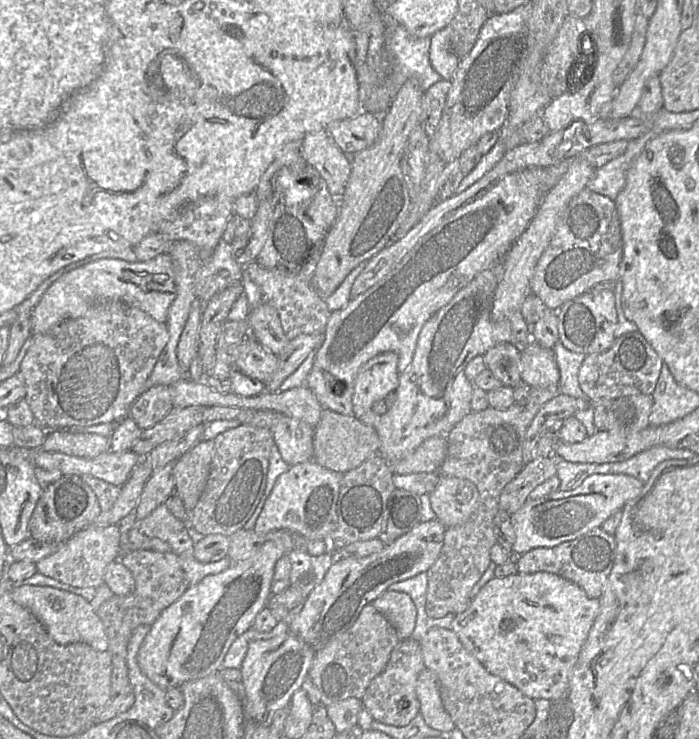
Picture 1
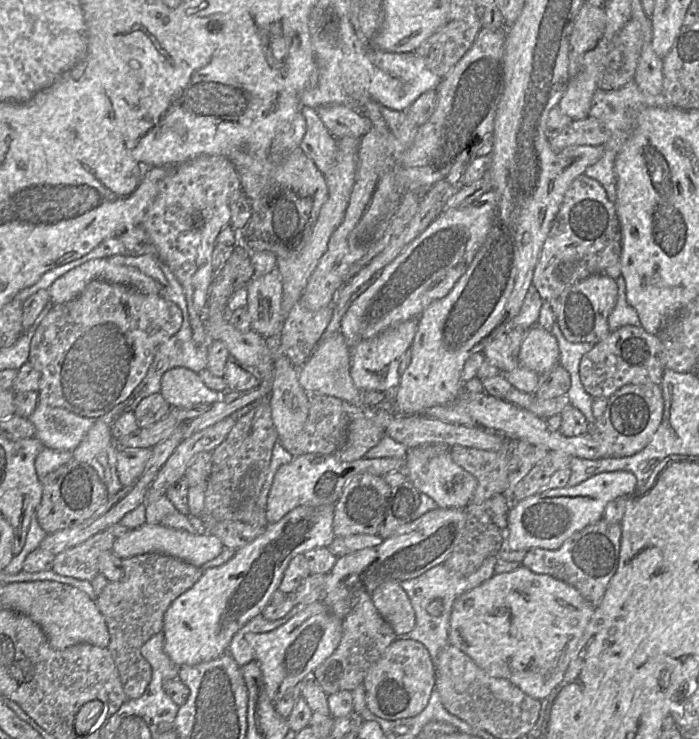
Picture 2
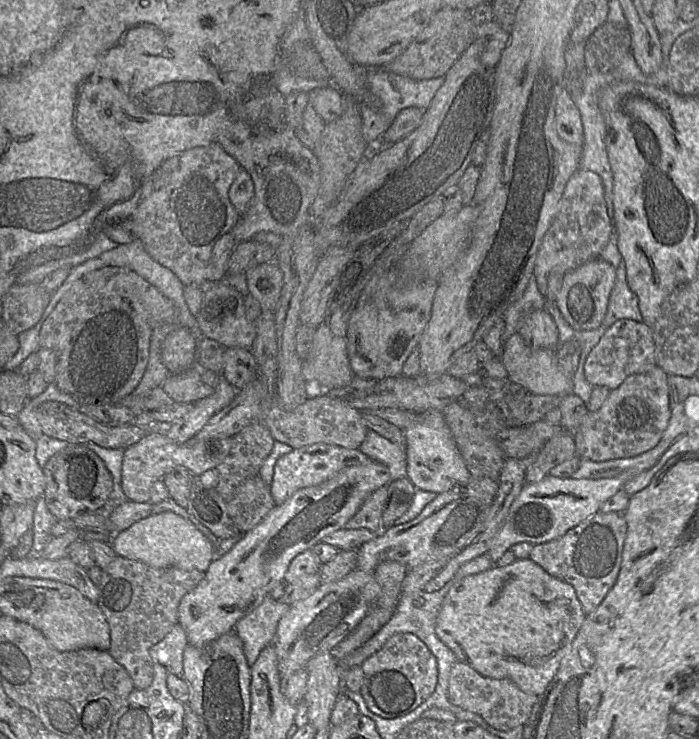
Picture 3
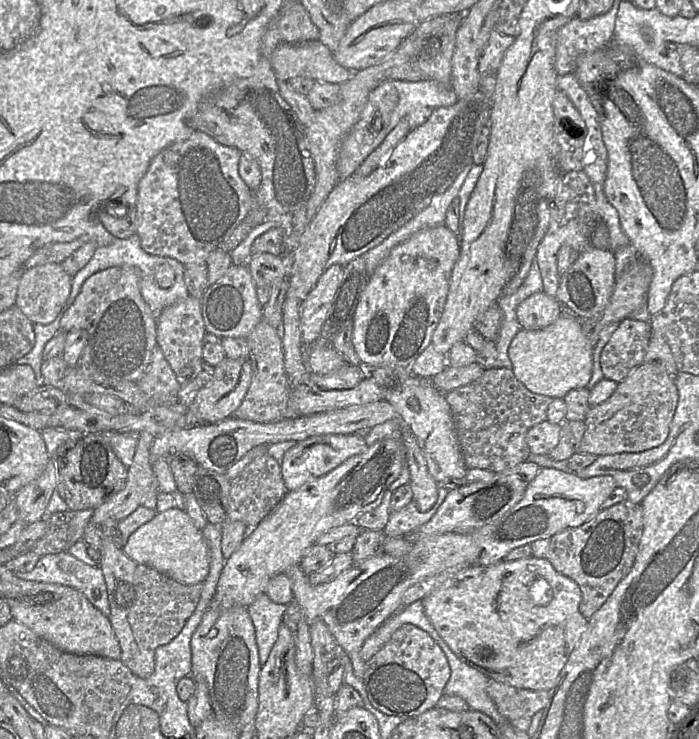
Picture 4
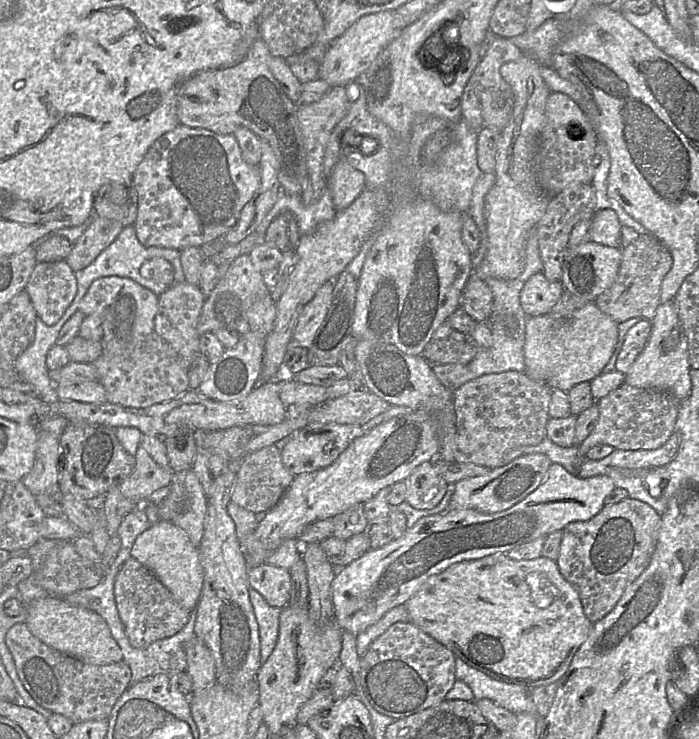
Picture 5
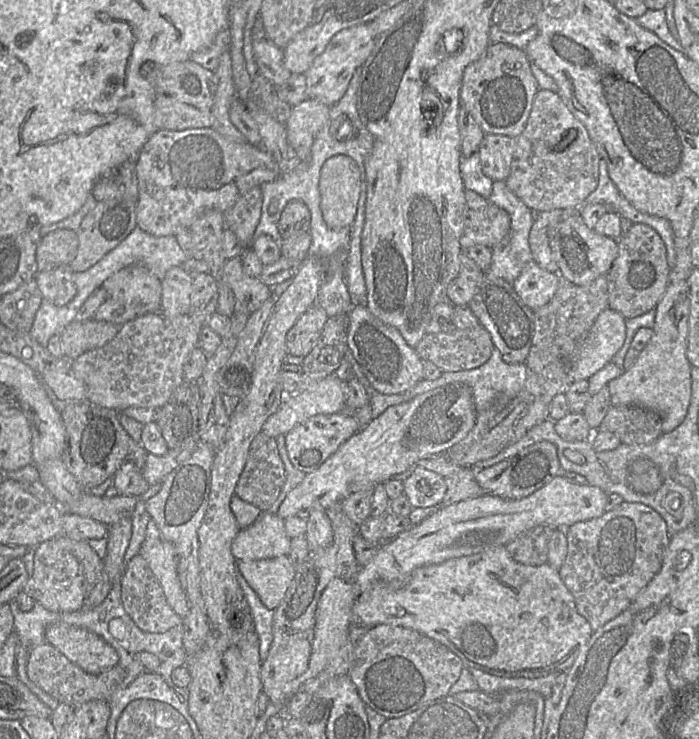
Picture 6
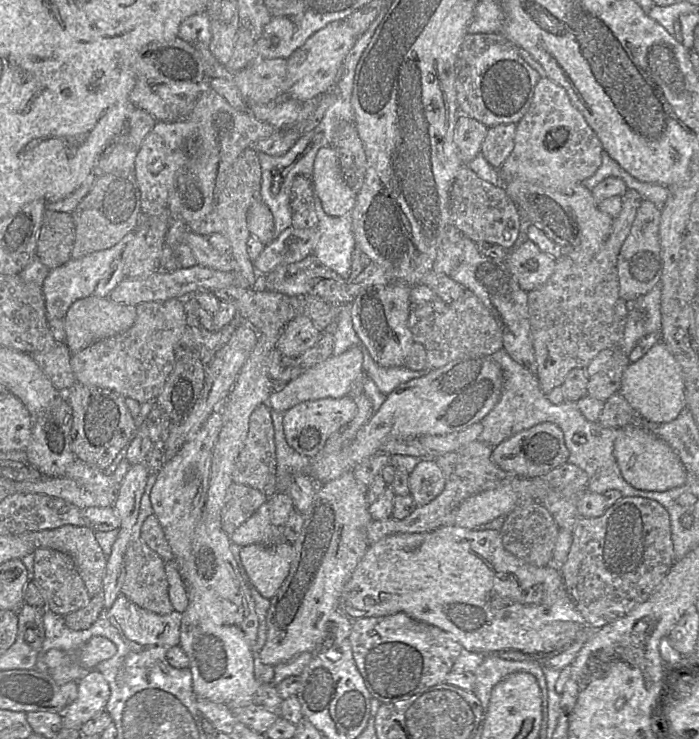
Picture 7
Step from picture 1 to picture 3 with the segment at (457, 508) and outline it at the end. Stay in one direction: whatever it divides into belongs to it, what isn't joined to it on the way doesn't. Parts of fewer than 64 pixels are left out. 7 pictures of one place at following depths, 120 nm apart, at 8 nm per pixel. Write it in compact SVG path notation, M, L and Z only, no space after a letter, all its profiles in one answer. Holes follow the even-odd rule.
M430 409L416 414L417 419L414 423L404 430L407 462L406 478L410 479L417 489L436 494L460 490L458 487L468 484L470 472L446 424L443 412Z

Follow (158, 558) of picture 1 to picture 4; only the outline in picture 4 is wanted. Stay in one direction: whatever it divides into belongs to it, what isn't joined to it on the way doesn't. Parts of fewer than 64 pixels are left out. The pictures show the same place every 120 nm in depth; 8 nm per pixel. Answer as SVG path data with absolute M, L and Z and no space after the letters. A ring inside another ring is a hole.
M108 519L100 526L104 538L100 549L101 557L98 566L102 570L107 587L110 606L108 619L121 648L120 661L122 661L135 676L147 678L154 671L155 649L161 645L168 644L181 632L186 621L197 606L203 589L203 583L194 585L183 584L151 567L132 560L114 543L115 532L118 528L117 525L117 520Z

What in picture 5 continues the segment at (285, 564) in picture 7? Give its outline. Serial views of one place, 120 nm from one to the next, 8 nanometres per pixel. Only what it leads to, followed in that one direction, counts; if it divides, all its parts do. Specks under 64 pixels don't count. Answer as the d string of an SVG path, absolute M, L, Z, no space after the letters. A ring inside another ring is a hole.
M268 563L249 565L248 582L270 606L283 609L288 605L292 588L289 570Z

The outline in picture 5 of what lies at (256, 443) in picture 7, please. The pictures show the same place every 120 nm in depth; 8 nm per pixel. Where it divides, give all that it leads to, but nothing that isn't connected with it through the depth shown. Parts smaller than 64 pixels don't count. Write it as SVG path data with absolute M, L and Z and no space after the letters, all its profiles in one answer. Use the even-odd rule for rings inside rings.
M275 444L266 446L237 463L237 478L230 501L256 515L268 512L280 501L293 478L283 464L282 451Z

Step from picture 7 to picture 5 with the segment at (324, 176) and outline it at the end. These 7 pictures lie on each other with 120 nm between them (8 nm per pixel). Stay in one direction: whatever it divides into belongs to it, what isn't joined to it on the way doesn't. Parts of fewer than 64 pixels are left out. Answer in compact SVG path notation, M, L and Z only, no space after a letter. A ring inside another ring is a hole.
M340 159L332 169L327 188L335 209L341 211L350 206L365 189L365 177L345 159Z

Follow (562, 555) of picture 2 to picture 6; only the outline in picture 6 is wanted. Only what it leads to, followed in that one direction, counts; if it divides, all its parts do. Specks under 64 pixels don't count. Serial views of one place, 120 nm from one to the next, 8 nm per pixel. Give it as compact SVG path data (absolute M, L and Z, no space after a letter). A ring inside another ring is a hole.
M627 501L600 517L574 523L566 535L568 551L559 574L593 632L625 611L660 571L671 538L657 511Z

